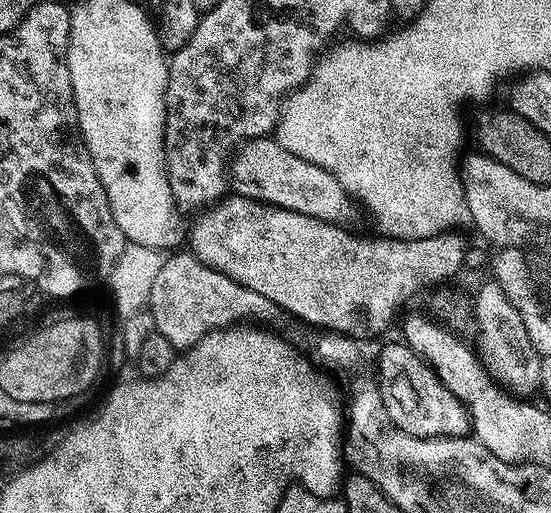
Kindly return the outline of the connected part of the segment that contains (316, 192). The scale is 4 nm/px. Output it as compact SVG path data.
M275 138L250 140L240 145L230 160L230 184L235 195L255 200L257 204L306 214L327 224L344 226L356 216L352 197L334 174L322 170L322 166L314 166L314 162L306 162L306 158L298 158L298 154L290 154Z

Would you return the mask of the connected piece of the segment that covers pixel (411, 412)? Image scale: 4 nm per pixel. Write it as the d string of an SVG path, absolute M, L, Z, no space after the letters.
M397 342L388 344L380 352L380 376L378 375L382 402L386 406L386 414L390 414L390 422L398 430L402 430L411 436L417 436L425 440L426 438L438 438L439 436L468 436L470 432L470 421L466 406L434 374L434 370L425 360L414 350L410 350L407 344Z

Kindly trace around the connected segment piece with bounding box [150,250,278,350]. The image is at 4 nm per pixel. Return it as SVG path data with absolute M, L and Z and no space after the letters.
M180 250L169 255L164 267L159 271L157 281L154 282L150 311L156 323L155 331L171 342L173 349L191 350L204 337L219 332L222 328L231 328L241 322L268 322L264 320L270 319L274 314L277 315L278 309L275 304L262 298L262 294L238 283L232 276L202 263L197 256L192 255L191 251Z

